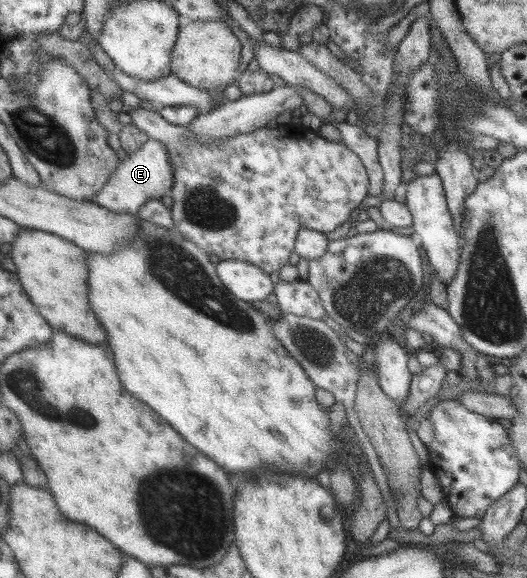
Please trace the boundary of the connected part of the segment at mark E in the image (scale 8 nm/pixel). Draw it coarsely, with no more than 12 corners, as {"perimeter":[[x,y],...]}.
{"perimeter":[[148,139],[90,201],[135,214],[170,191],[164,144]]}

